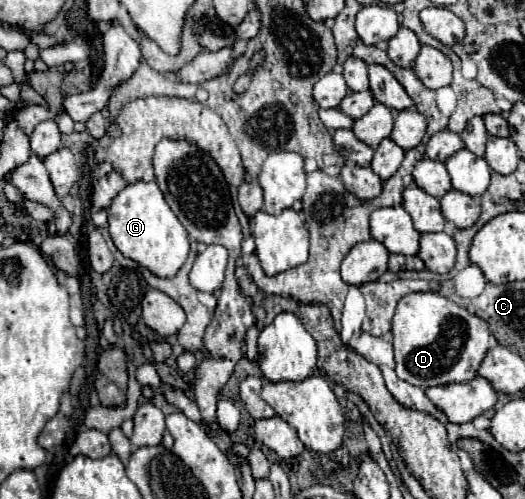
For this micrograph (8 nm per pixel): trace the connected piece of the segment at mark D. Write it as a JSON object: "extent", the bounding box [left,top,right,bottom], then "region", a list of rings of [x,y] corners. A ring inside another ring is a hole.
{"extent":[393,291,489,387],"region":[[[427,291],[405,295],[393,315],[393,347],[397,377],[419,387],[463,383],[477,375],[483,355],[489,349],[489,325],[447,297]]]}

